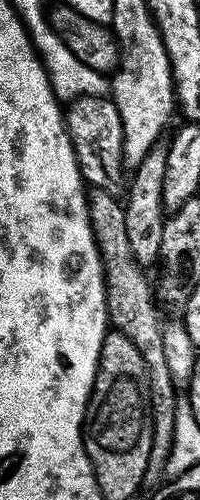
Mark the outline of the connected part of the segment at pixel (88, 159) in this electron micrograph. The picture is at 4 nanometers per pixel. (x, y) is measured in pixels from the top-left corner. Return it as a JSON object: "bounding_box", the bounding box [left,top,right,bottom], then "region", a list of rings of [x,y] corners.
{"bounding_box":[64,94,126,194],"region":[[[82,94],[73,97],[69,102],[72,103],[64,110],[64,127],[68,129],[81,176],[89,187],[116,194],[119,186],[125,185],[126,173],[122,116],[118,116],[116,105],[108,96]]]}

